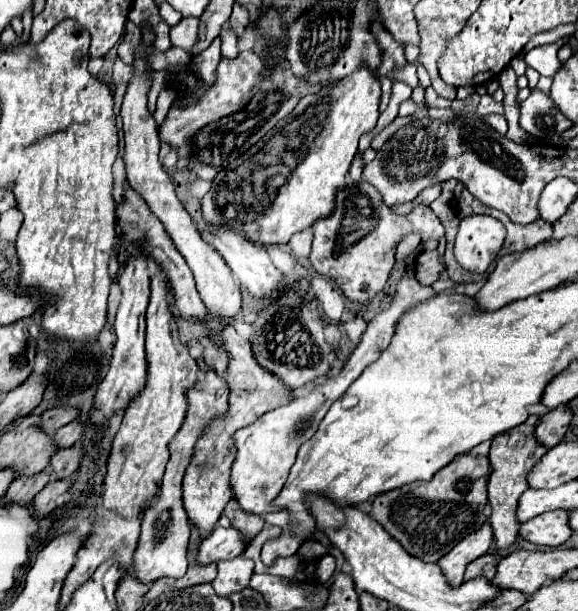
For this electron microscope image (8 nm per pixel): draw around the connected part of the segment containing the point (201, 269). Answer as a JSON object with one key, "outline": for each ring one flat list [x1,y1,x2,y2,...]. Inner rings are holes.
{"outline":[[137,55,135,59,135,77,131,79,123,107,121,107,121,119,123,119,123,131,125,131,125,149,123,149,123,163,127,171,127,179,133,191,137,191,147,205,151,207,153,215,163,223,165,231,169,233,171,241,179,249,179,253,185,257,187,265,193,271,193,277,197,281,197,291,205,303,205,307,217,315,217,317,233,317,241,309,241,291,233,279,231,269,227,269,223,257,201,239,191,215,185,211,181,201,175,195,175,187,171,183,171,177,163,171,159,163,159,135,157,135,157,125,153,115,147,111,147,91,149,91,149,71,147,71,147,61]]}

